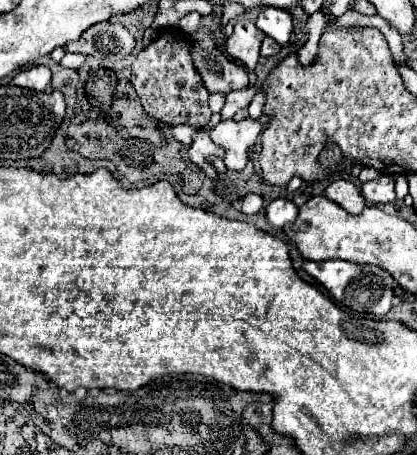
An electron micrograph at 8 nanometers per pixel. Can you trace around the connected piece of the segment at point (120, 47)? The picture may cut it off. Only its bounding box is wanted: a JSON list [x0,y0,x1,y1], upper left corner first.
[63,22,135,58]

